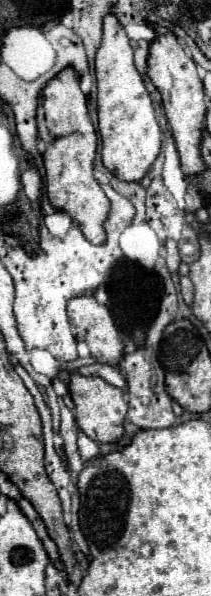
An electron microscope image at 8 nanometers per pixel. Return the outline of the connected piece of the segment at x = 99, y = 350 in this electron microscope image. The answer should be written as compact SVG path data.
M85 294L67 302L67 314L77 332L77 340L83 340L89 346L93 358L105 360L105 364L119 364L123 340L105 304L99 304L93 296Z

